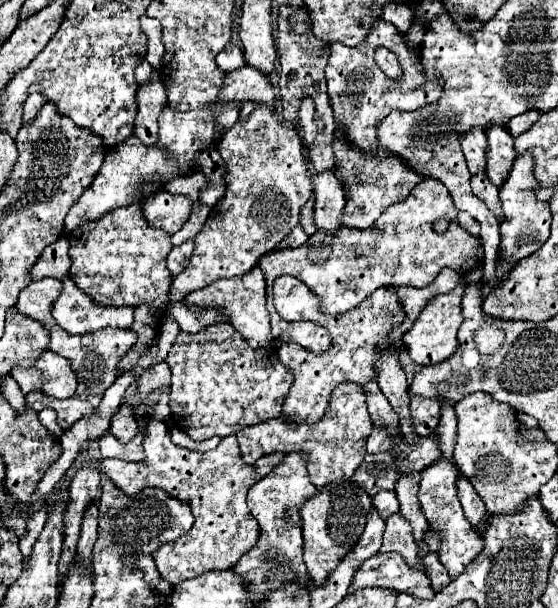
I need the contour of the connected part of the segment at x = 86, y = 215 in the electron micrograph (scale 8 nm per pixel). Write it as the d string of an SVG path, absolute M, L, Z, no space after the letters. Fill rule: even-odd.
M168 106L164 108L160 116L160 136L154 146L144 146L140 140L128 138L124 144L112 148L100 172L96 174L92 186L76 200L74 208L66 214L64 220L64 234L70 234L72 230L80 228L84 222L100 220L108 212L128 206L140 198L140 186L144 182L152 184L166 184L178 176L190 176L194 168L192 160L196 154L208 150L218 138L222 130L216 124L216 112L214 110L190 110L190 112L172 112Z

